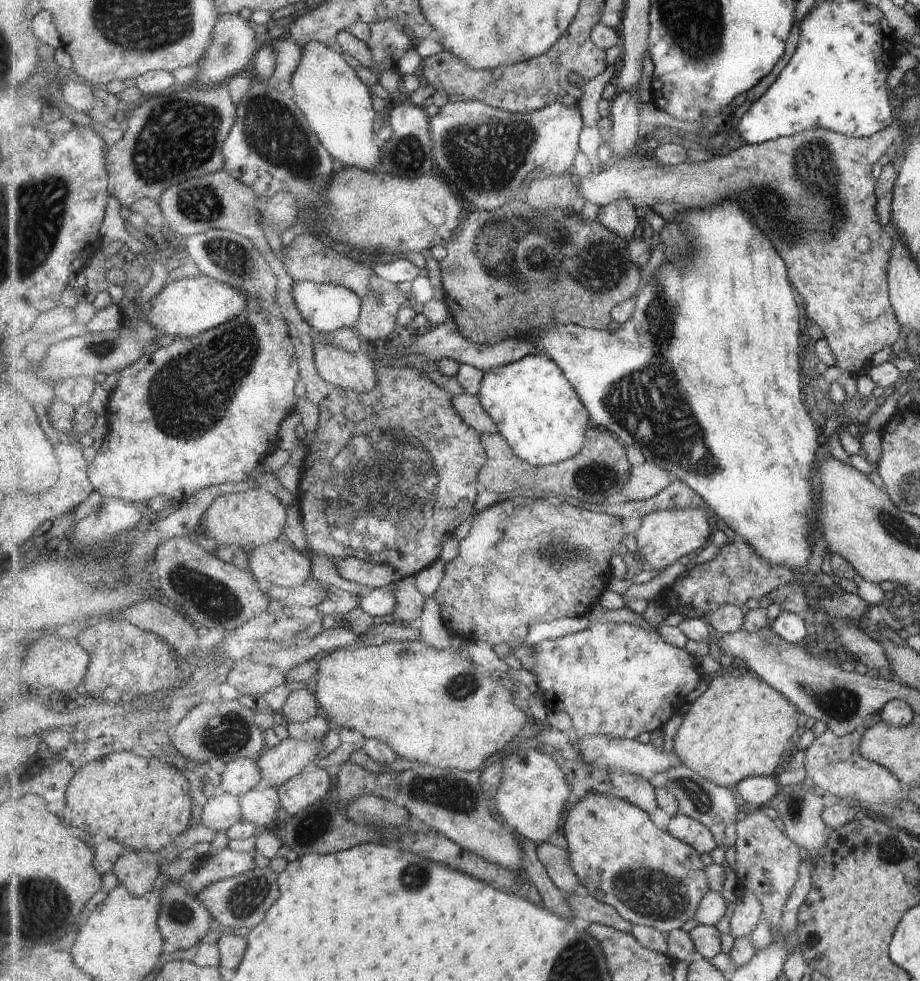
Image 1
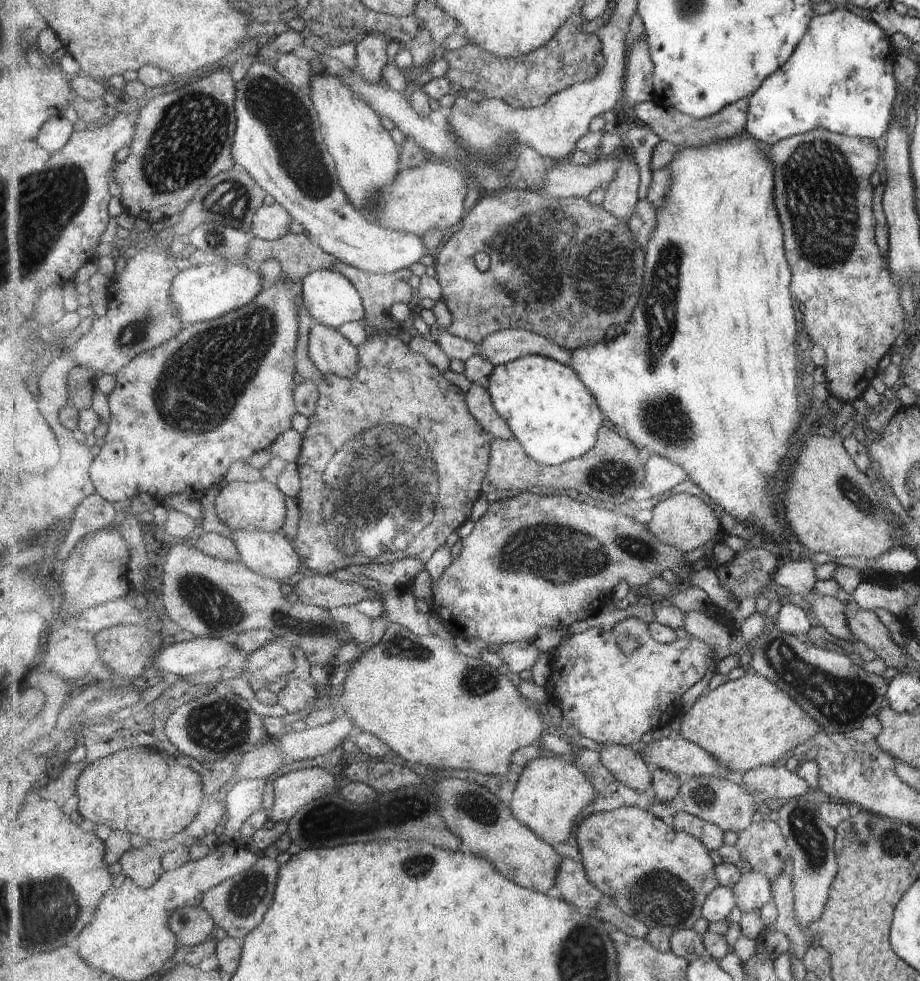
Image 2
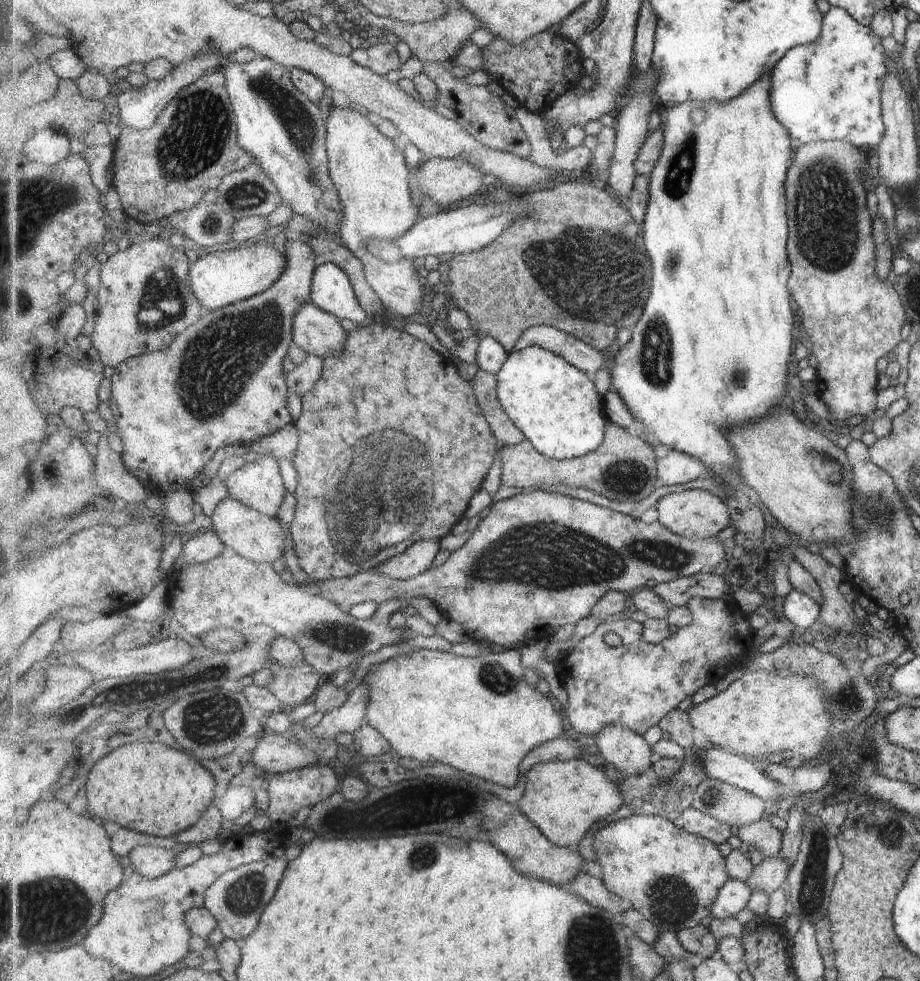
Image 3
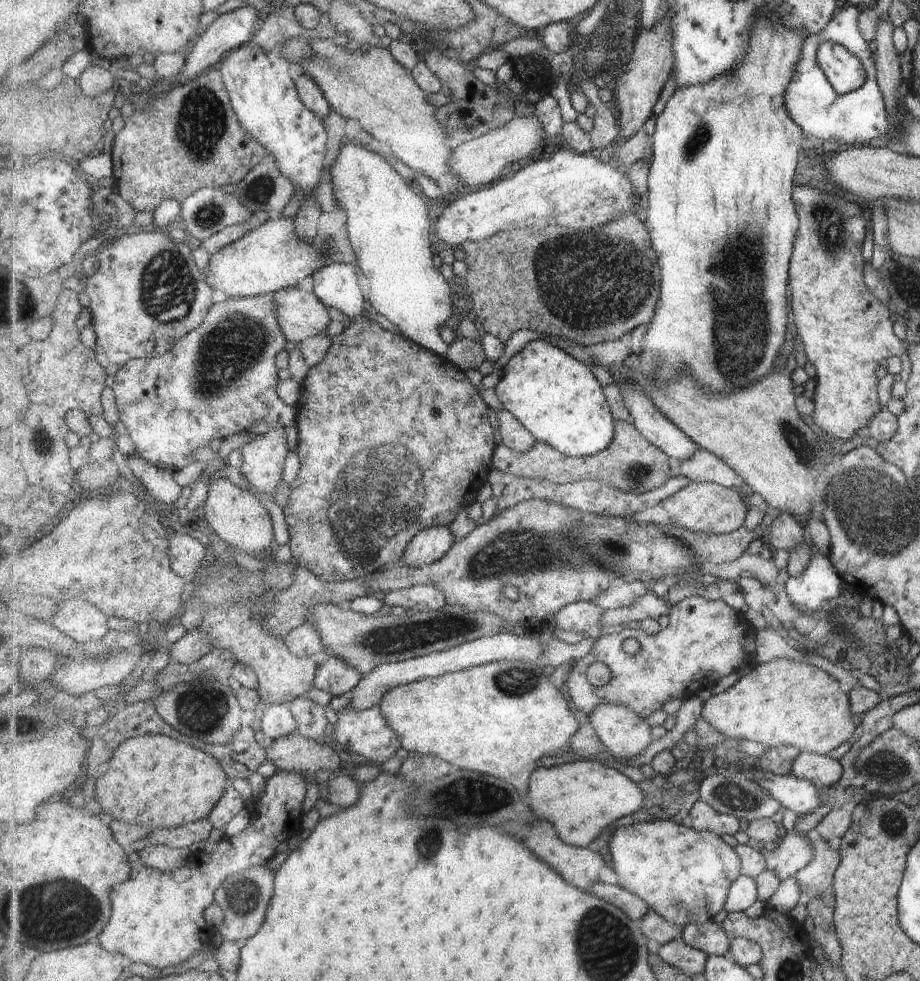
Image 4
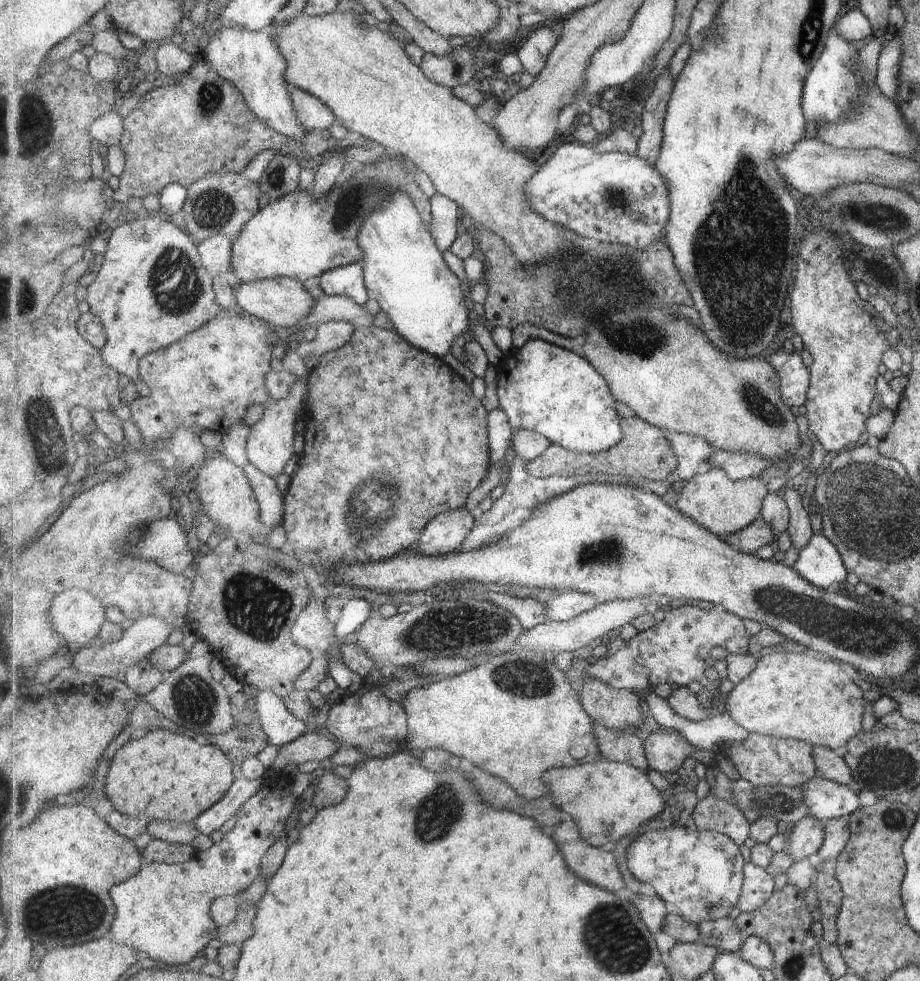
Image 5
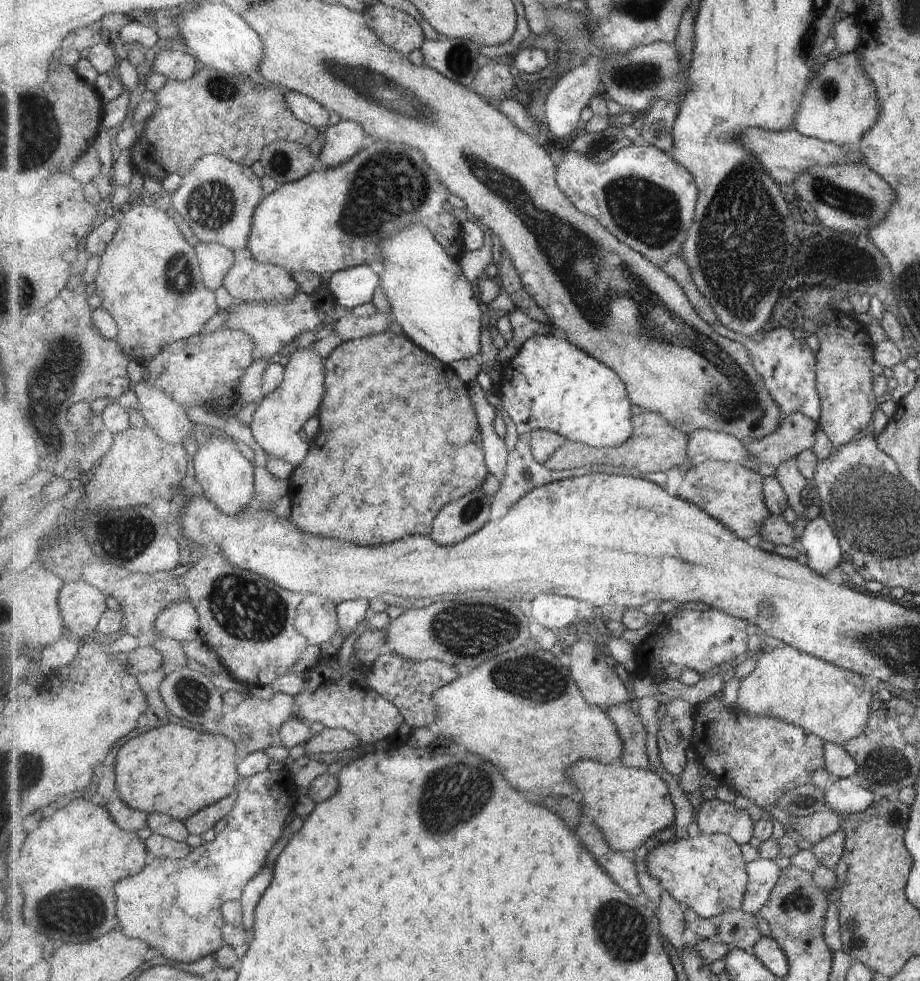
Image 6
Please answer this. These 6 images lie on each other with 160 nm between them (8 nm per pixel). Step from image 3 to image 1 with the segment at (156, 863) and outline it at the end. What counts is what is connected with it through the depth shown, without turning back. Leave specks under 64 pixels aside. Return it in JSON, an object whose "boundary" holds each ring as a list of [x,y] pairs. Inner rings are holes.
{"boundary":[[[132,851],[129,855],[121,856],[112,872],[119,884],[125,885],[136,897],[142,897],[151,892],[151,886],[161,868],[160,864],[143,862],[137,853]]]}

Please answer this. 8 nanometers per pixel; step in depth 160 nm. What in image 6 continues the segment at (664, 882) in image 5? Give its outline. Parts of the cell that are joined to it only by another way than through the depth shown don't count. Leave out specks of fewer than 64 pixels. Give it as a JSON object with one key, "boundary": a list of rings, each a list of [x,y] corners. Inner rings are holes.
{"boundary":[[[703,832],[694,837],[683,835],[682,838],[674,838],[650,850],[644,858],[644,863],[646,871],[657,879],[663,890],[672,894],[678,903],[703,919],[716,920],[717,939],[731,948],[750,952],[753,950],[755,943],[762,936],[757,927],[757,916],[742,909],[747,887],[750,886],[750,876],[741,846],[731,836]]]}

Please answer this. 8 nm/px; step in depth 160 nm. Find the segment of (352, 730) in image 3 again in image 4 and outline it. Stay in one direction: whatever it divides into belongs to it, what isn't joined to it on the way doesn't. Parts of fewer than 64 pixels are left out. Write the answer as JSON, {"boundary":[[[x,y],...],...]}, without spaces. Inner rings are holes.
{"boundary":[[[497,633],[493,636],[481,637],[468,643],[453,647],[446,651],[435,651],[434,653],[407,659],[398,663],[385,663],[379,665],[374,671],[361,678],[361,682],[349,695],[350,702],[347,708],[355,711],[364,711],[379,705],[385,693],[392,688],[411,684],[427,677],[443,676],[449,672],[462,671],[471,667],[491,664],[497,661],[531,661],[534,663],[542,653],[540,634],[527,633],[524,638],[517,638],[513,633]]]}

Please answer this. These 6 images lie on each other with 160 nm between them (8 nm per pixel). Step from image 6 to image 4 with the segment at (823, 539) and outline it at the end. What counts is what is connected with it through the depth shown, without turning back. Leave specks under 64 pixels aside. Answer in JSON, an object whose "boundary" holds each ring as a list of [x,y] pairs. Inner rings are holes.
{"boundary":[[[827,555],[811,556],[806,569],[798,577],[791,577],[785,583],[790,602],[801,614],[816,611],[821,602],[839,596],[840,578]]]}

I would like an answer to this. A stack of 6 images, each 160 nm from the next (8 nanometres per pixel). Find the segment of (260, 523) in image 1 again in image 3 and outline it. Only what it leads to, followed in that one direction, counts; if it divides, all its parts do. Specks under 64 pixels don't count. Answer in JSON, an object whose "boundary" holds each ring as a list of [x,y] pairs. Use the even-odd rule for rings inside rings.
{"boundary":[[[262,455],[236,470],[224,480],[229,496],[277,518],[288,492],[278,462],[275,457]]]}

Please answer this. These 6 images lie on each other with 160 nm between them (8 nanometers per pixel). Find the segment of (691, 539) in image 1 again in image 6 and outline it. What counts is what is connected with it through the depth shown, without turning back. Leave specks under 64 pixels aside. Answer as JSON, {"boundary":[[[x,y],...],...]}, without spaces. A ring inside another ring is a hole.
{"boundary":[[[707,461],[686,472],[676,495],[723,522],[738,537],[749,540],[762,530],[763,523],[771,515],[764,496],[764,478],[761,473],[739,463]]]}

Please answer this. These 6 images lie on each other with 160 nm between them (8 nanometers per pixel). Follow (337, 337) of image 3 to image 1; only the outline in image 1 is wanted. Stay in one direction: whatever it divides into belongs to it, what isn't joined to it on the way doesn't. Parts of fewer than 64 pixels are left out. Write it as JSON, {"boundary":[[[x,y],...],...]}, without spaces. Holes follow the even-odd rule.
{"boundary":[[[334,346],[315,347],[319,374],[332,386],[351,389],[358,393],[375,388],[374,363],[364,350],[359,353]]]}

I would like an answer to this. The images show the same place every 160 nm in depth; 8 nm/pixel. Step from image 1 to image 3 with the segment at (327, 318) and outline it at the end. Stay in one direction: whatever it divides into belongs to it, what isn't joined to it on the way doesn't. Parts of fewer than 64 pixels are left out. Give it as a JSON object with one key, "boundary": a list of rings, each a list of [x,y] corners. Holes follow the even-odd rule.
{"boundary":[[[337,263],[316,267],[312,280],[311,302],[341,320],[364,326],[373,317],[359,302],[350,276]]]}

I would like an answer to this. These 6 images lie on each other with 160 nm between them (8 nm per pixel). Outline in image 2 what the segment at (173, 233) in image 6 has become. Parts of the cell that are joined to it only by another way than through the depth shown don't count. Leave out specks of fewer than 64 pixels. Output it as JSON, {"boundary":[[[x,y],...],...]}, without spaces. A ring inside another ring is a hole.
{"boundary":[[[141,251],[135,255],[127,265],[127,272],[122,274],[120,281],[112,282],[113,298],[109,300],[107,314],[97,318],[88,333],[83,335],[76,344],[67,347],[63,353],[75,357],[81,367],[89,366],[94,371],[101,370],[105,374],[116,375],[136,356],[173,340],[185,327],[181,326],[182,313],[178,312],[173,298],[174,280],[178,278],[179,273],[180,271],[175,268],[175,259],[168,251]]]}

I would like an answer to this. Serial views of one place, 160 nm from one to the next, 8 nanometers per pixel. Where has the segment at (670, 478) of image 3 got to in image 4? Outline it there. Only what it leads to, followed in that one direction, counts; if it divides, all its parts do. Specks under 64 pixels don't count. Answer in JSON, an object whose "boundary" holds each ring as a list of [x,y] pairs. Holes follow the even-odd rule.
{"boundary":[[[700,448],[691,458],[674,462],[674,469],[677,466],[679,476],[690,478],[693,482],[717,483],[727,488],[742,484],[735,469],[705,449]]]}

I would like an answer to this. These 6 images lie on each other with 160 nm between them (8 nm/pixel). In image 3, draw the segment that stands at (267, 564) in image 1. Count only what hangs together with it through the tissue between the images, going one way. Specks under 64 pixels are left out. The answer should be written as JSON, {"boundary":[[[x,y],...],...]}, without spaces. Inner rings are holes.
{"boundary":[[[227,496],[217,504],[211,520],[213,524],[211,528],[219,535],[230,552],[239,553],[251,562],[271,565],[285,554],[286,537],[289,533],[282,527],[280,520],[249,508],[240,500]]]}

